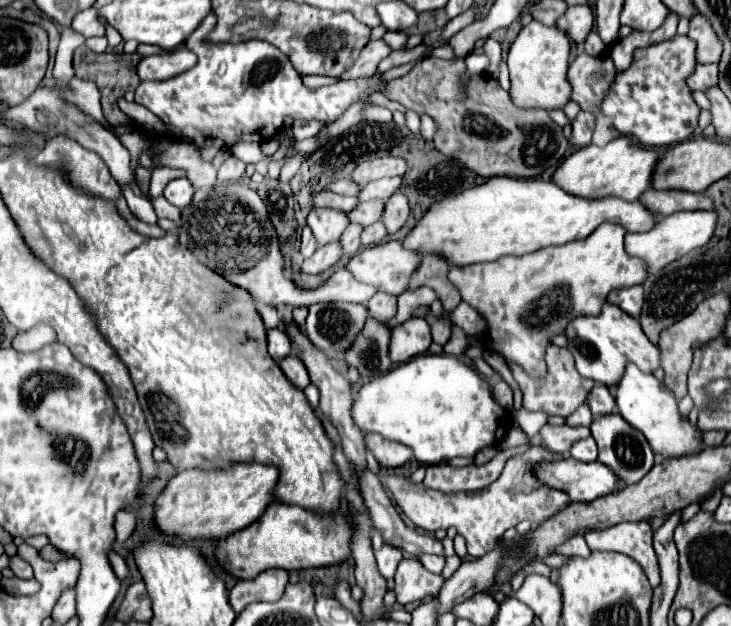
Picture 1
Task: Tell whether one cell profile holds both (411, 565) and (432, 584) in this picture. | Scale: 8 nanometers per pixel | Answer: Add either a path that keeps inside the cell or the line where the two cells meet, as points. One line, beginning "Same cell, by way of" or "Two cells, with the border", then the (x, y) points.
Same cell, by way of (414, 589)

